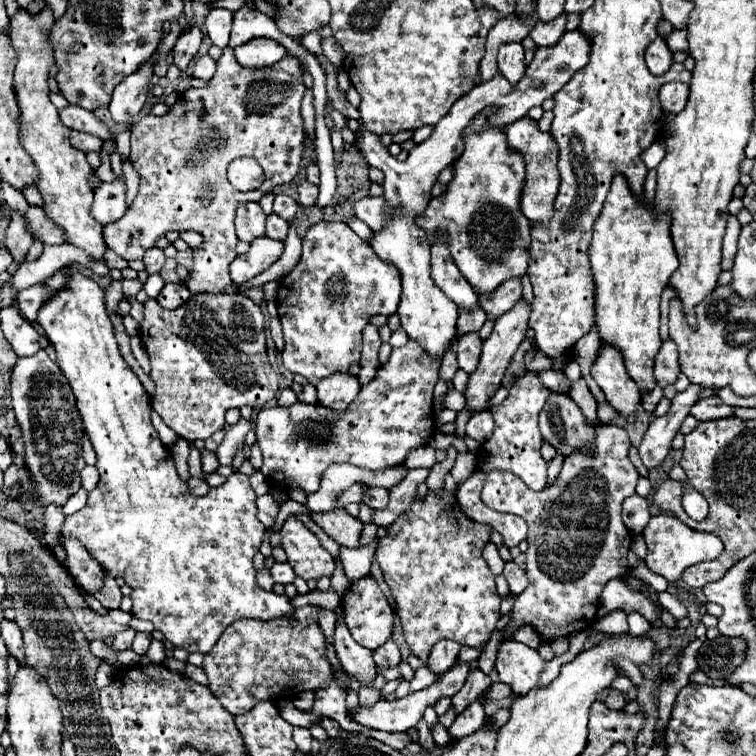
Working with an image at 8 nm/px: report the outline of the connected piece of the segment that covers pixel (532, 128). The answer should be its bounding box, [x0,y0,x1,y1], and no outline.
[505,118,559,222]

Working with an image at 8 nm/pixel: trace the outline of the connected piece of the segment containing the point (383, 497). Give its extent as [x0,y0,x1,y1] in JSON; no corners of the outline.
[363,488,389,508]

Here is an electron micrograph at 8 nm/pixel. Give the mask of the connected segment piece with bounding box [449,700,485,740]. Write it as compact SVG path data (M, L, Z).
M475 700L475 702L469 704L461 714L457 714L455 722L453 722L451 728L449 728L449 734L451 734L451 738L455 738L455 740L457 740L457 738L463 738L463 736L475 732L484 720L485 712L483 704L481 704L479 700Z

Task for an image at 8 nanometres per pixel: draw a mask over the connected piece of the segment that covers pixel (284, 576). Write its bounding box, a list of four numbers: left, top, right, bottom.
[271,564,295,584]

